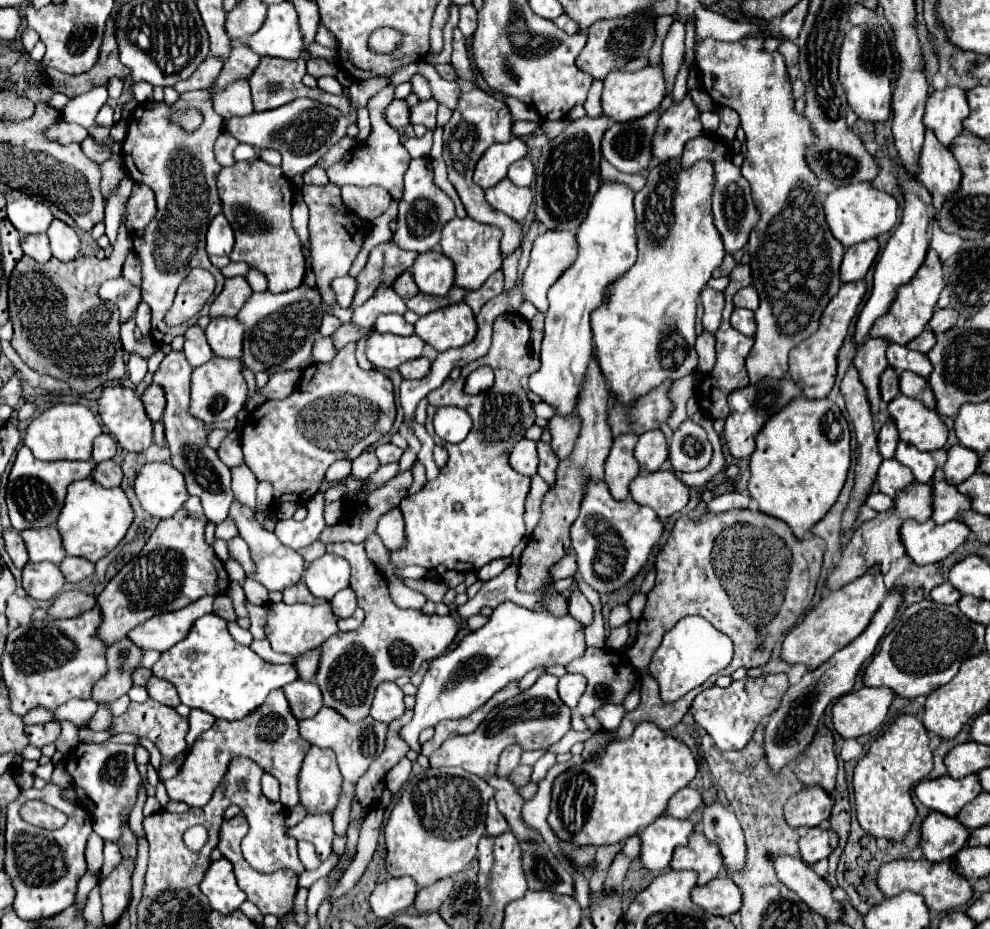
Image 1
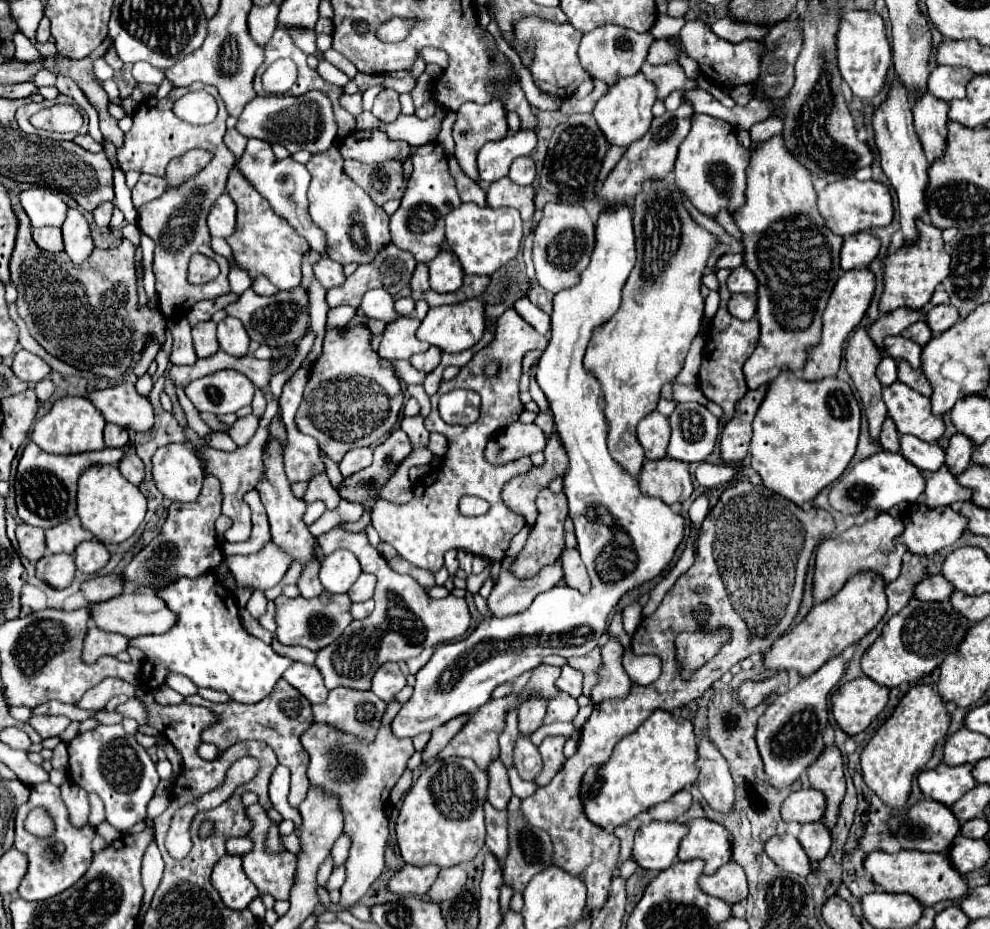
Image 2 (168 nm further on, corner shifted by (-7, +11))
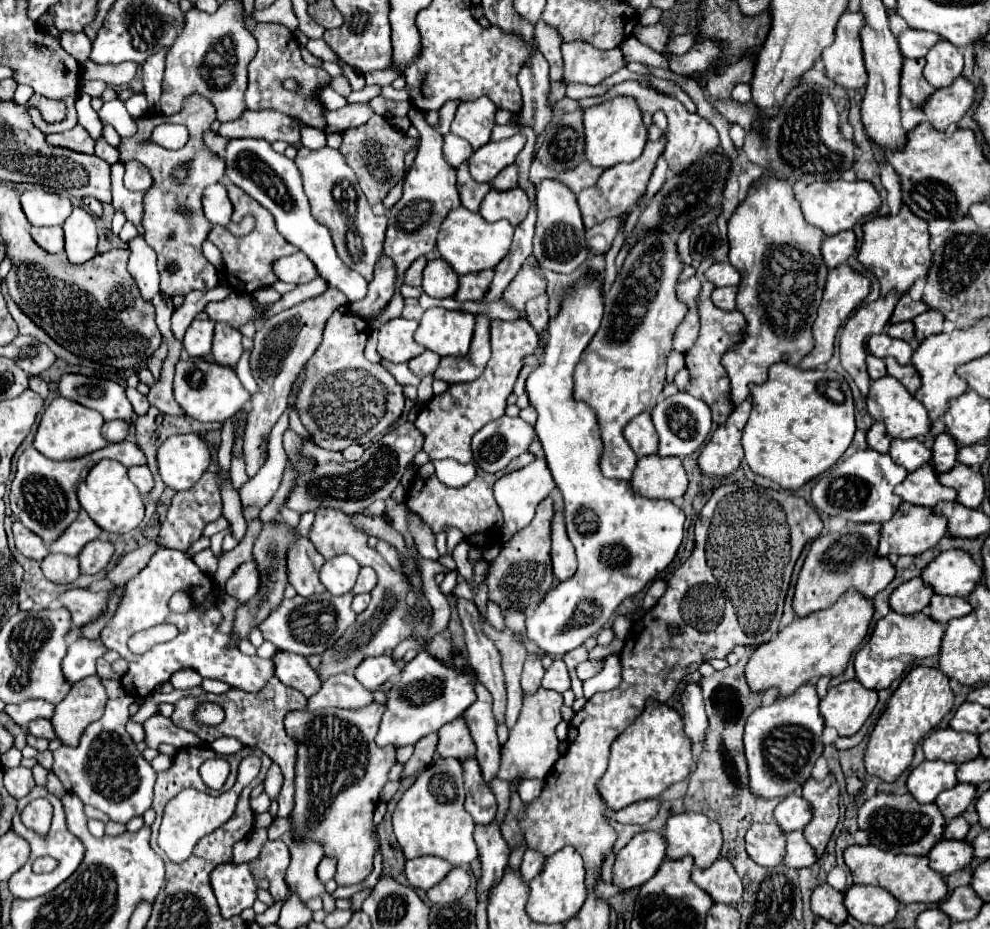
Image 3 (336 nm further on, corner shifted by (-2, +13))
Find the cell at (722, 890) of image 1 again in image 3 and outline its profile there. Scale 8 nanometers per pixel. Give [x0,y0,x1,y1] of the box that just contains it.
[692,859,742,905]

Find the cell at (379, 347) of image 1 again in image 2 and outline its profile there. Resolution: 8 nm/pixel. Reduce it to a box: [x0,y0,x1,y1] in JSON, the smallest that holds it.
[377,317,429,361]

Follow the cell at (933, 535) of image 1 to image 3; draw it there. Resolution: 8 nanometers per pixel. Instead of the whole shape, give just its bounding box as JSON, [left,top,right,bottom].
[878,503,946,555]

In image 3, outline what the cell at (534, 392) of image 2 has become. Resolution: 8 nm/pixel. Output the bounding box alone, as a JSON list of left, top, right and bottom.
[526,294,550,357]

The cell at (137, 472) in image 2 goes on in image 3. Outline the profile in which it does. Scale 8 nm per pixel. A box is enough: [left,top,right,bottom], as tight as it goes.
[128,467,154,495]

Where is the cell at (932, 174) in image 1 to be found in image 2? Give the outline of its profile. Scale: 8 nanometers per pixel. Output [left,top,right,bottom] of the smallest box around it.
[913,93,949,161]

